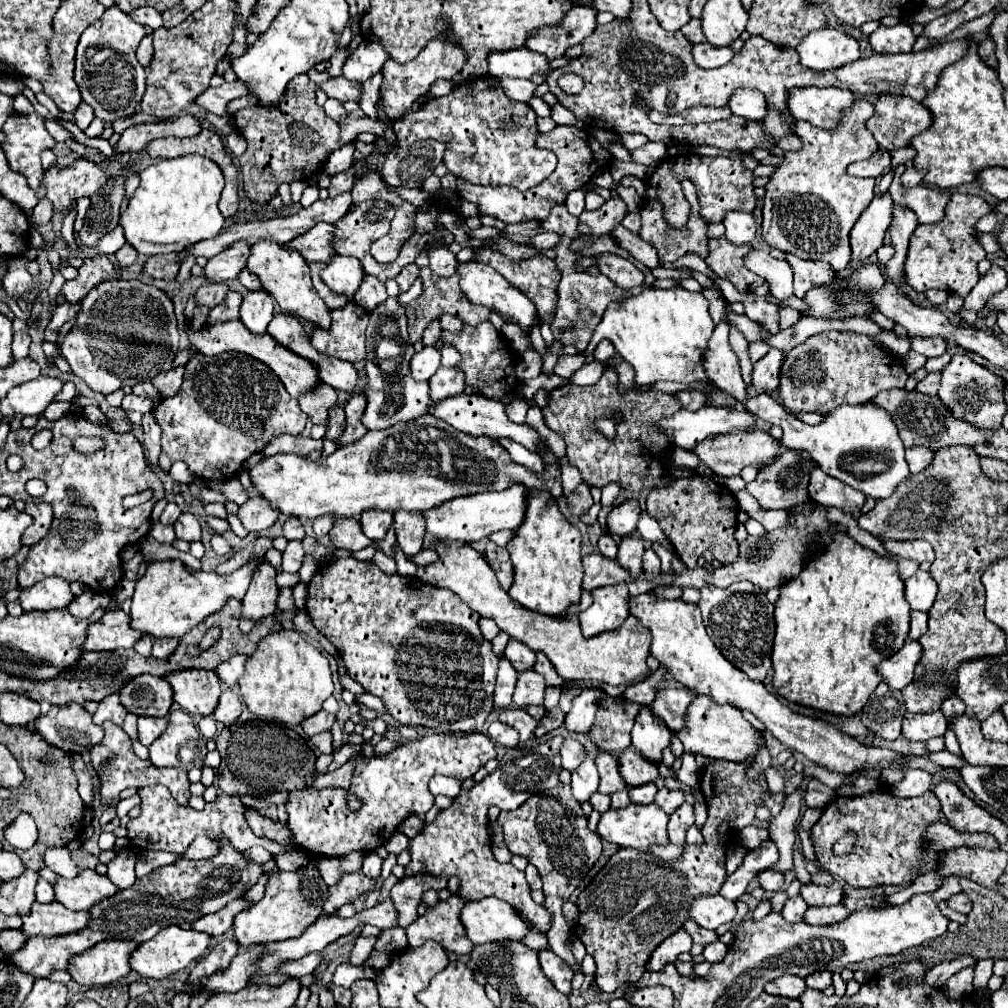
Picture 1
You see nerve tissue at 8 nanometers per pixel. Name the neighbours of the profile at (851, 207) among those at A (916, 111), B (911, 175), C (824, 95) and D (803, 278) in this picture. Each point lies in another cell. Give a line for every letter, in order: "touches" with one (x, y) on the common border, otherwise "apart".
A: touches (869, 129)
B: apart
C: touches (826, 128)
D: touches (812, 260)

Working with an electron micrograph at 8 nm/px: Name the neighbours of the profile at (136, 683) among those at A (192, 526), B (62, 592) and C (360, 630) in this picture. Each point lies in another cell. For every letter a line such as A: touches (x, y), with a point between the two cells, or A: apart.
A: apart
B: apart
C: apart

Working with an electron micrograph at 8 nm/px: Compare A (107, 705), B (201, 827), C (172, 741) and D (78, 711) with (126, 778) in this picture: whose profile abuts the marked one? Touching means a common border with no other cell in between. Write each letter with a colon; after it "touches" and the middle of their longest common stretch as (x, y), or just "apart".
A: touches (111, 722)
B: touches (169, 792)
C: touches (163, 767)
D: touches (100, 740)

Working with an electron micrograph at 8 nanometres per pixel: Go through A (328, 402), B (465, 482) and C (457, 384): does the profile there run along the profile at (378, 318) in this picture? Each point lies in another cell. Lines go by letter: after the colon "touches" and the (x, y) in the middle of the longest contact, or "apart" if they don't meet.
A: apart
B: touches (398, 422)
C: touches (428, 392)

